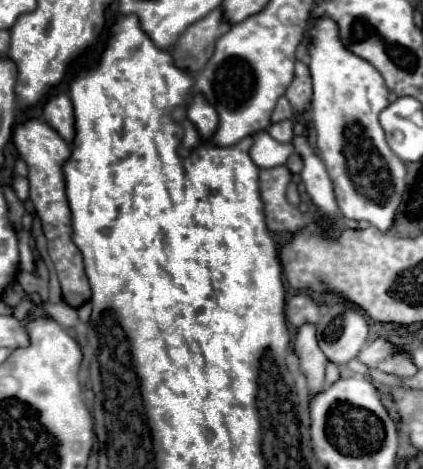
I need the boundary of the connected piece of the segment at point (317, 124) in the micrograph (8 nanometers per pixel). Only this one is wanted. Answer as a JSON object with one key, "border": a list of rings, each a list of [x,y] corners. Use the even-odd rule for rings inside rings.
{"border":[[[330,18],[314,20],[310,38],[308,66],[314,82],[312,120],[316,148],[334,182],[338,208],[344,218],[366,220],[386,234],[392,228],[406,188],[406,164],[390,150],[384,130],[378,124],[378,114],[390,104],[390,90],[374,66],[342,46],[338,26]]]}

